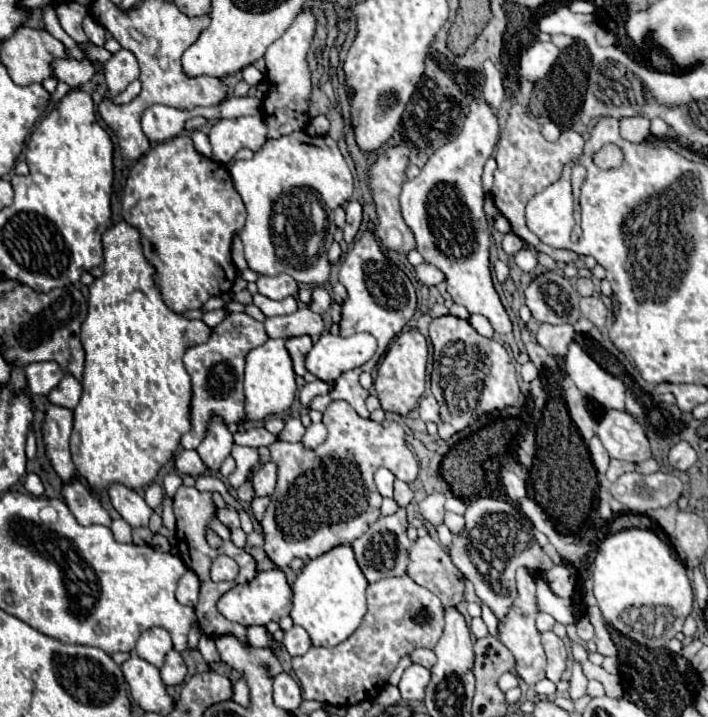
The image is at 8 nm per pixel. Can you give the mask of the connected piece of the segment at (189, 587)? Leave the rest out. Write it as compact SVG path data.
M187 570L177 586L177 600L183 606L195 606L197 604L197 592L199 592L199 578L195 572Z

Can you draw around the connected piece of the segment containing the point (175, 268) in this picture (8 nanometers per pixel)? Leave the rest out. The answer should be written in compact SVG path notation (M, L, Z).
M187 134L175 136L167 142L151 148L129 172L123 196L123 218L141 232L143 248L147 260L157 268L155 282L161 290L165 304L183 314L193 308L201 308L209 298L223 296L231 290L237 276L235 264L231 260L233 238L245 226L245 206L239 192L233 186L231 174L225 164L201 156Z

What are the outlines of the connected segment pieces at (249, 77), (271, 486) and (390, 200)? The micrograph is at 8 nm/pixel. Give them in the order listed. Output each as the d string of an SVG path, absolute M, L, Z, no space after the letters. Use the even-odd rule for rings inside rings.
M247 66L247 68L243 68L241 74L243 74L243 80L245 80L247 84L251 84L251 86L257 86L259 82L265 80L265 74L263 74L261 70L257 70L255 66Z
M269 464L269 472L257 472L255 478L253 478L255 498L259 498L259 496L271 496L273 490L275 490L275 480L277 480L275 464Z
M393 146L393 148L387 148L383 154L379 154L375 164L369 166L369 178L371 178L369 186L371 186L371 196L373 196L373 202L377 208L377 220L379 220L375 234L383 240L382 244L388 249L401 254L407 254L409 250L415 248L413 234L405 226L405 222L401 218L401 210L399 210L399 192L401 192L401 184L405 182L407 162L409 162L409 148Z

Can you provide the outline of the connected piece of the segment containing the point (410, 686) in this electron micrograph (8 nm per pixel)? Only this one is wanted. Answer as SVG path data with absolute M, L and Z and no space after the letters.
M411 664L405 672L403 672L403 678L399 682L399 690L401 690L401 698L403 700L423 700L423 694L425 694L425 688L429 684L429 670L419 666L419 664Z

